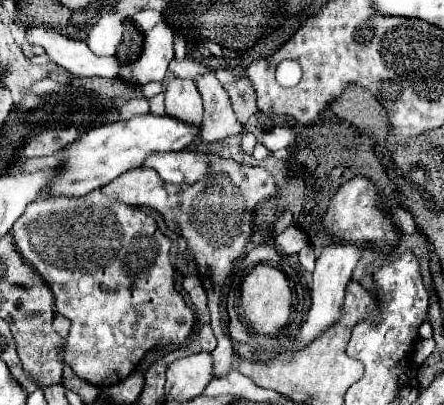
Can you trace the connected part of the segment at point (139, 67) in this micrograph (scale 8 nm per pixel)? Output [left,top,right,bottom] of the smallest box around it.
[133,21,173,85]

